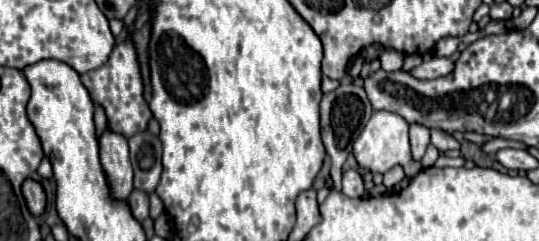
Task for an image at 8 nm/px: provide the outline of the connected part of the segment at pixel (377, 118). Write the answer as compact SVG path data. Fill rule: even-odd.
M374 111L374 117L368 121L366 129L362 131L362 135L358 137L358 141L354 143L354 151L352 153L354 153L356 161L358 161L358 165L364 167L364 169L368 169L370 173L382 173L384 175L392 167L402 165L404 169L412 167L410 177L414 177L420 171L420 167L422 167L410 155L408 123L402 117L398 117L396 113L390 113L390 111Z

